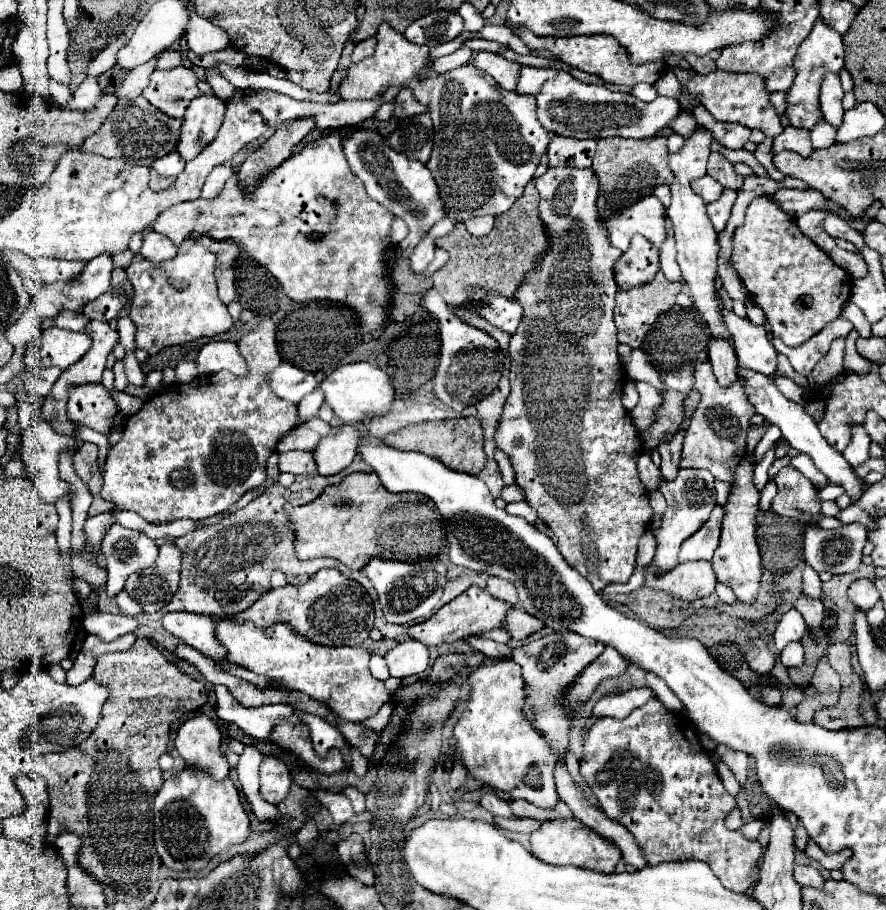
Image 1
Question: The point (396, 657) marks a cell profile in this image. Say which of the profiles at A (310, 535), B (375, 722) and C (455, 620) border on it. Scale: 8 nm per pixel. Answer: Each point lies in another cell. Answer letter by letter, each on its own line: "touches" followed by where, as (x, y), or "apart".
A: apart
B: apart
C: touches (418, 641)

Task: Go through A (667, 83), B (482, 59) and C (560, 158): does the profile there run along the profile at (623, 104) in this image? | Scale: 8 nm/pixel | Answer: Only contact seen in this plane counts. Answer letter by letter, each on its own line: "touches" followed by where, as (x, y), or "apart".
A: touches (666, 95)
B: touches (518, 78)
C: touches (574, 137)

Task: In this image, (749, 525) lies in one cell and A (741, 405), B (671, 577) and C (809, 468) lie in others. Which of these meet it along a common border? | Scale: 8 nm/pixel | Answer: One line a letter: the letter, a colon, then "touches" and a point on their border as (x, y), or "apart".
A: touches (737, 466)
B: touches (714, 571)
C: apart

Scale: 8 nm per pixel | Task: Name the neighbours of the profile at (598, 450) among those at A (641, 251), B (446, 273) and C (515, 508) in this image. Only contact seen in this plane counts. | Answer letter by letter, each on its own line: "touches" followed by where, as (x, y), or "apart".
A: touches (614, 272)
B: touches (545, 230)
C: touches (532, 507)

